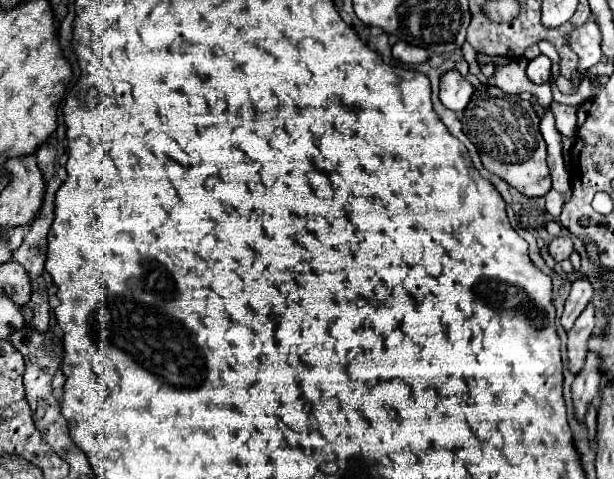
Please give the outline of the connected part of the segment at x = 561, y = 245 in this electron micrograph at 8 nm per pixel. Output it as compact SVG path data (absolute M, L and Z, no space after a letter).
M557 236L549 242L549 254L555 262L563 262L571 256L573 252L573 242L569 236Z

